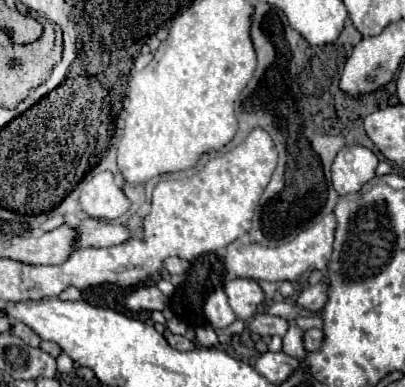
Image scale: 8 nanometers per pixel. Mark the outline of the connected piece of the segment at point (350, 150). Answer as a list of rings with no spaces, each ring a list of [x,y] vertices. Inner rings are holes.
[[[364,146],[342,148],[338,152],[334,164],[330,166],[330,174],[328,176],[324,174],[328,183],[328,196],[322,212],[324,214],[332,213],[340,196],[358,192],[368,180],[374,178],[376,166],[378,166],[378,158],[372,150],[368,150]]]

